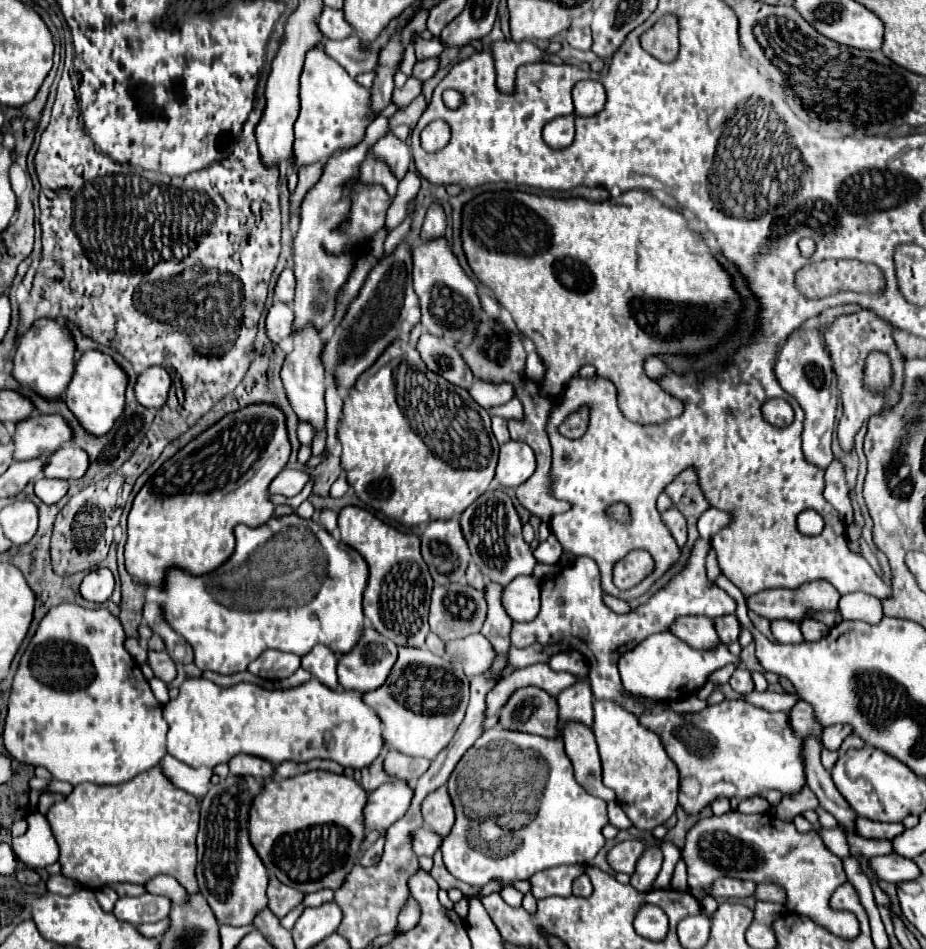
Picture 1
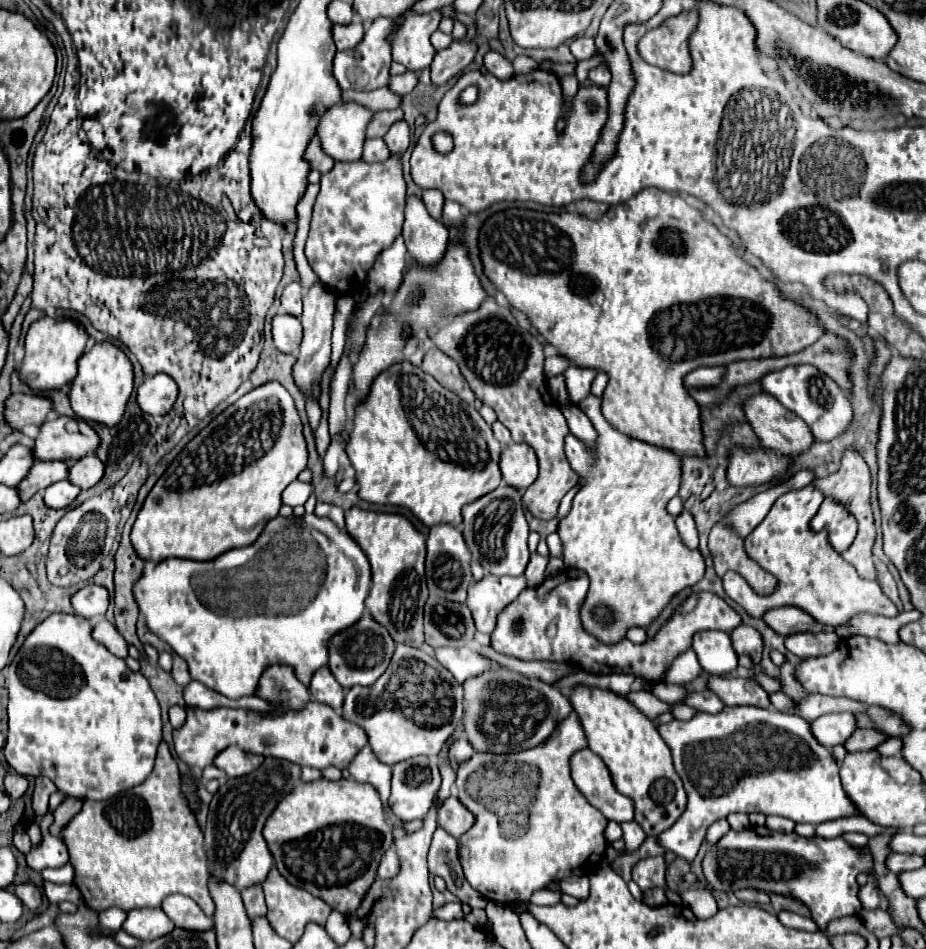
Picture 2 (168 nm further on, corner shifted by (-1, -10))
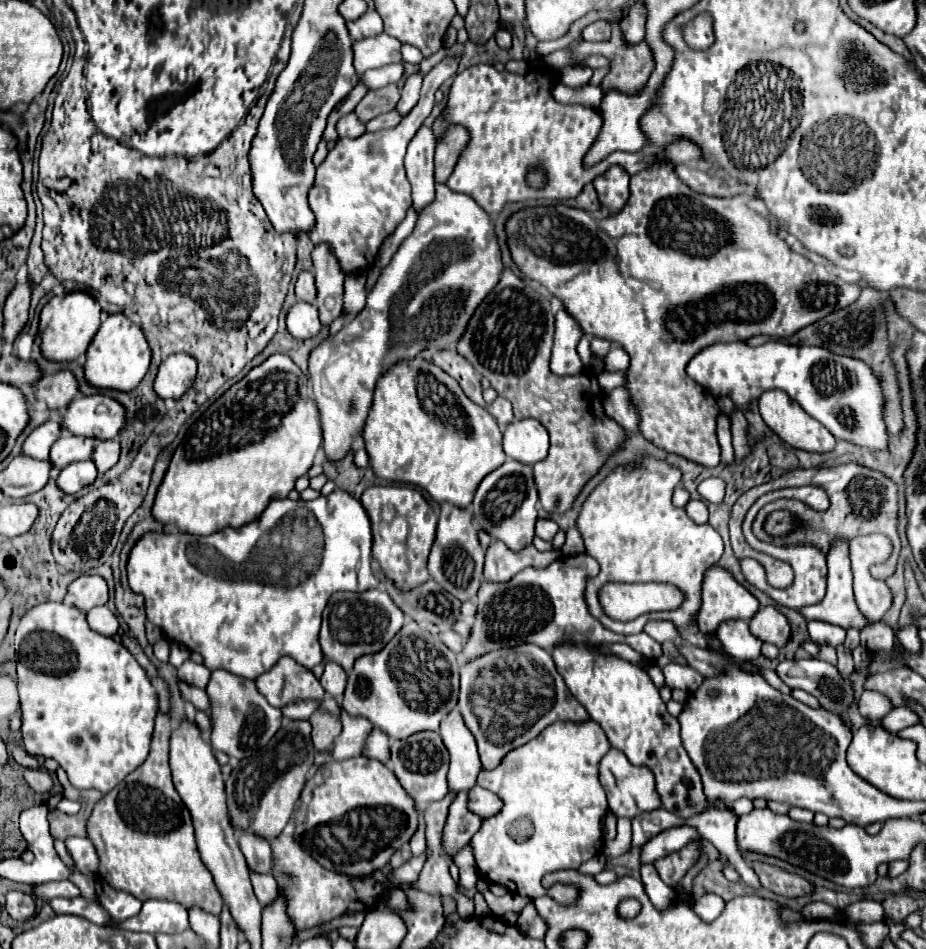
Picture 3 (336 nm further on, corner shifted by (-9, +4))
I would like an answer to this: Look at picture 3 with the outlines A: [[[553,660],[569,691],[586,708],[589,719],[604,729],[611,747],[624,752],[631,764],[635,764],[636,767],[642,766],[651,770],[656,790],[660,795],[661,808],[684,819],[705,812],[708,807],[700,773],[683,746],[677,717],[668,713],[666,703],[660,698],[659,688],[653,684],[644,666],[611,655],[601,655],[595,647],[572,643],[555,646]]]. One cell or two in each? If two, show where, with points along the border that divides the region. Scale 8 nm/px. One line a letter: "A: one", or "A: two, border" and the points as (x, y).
A: one

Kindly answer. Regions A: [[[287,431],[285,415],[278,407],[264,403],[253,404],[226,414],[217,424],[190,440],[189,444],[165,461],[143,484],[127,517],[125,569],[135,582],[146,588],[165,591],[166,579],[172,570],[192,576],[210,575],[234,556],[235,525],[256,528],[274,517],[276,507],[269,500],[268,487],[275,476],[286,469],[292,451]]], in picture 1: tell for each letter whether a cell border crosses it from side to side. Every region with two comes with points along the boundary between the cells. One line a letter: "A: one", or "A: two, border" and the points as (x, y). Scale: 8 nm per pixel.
A: one

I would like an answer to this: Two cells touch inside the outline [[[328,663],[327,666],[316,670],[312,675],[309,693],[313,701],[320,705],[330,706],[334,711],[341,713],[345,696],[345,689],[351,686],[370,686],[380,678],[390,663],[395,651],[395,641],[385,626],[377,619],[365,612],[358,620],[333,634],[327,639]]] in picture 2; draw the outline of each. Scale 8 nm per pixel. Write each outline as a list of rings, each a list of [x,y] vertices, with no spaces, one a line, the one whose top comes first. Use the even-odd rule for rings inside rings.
[[[365,612],[358,622],[329,637],[327,649],[327,667],[342,689],[347,689],[357,685],[370,686],[376,682],[376,679],[380,678],[390,663],[391,656],[395,651],[395,641],[385,626],[379,624],[377,619]]]
[[[327,666],[316,670],[312,675],[309,693],[313,701],[320,705],[330,706],[334,711],[341,713],[345,696],[345,689],[333,678]]]

